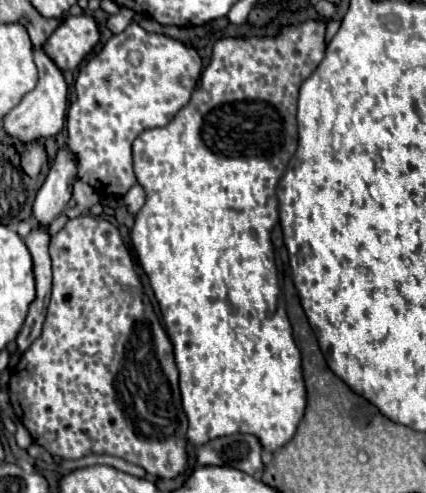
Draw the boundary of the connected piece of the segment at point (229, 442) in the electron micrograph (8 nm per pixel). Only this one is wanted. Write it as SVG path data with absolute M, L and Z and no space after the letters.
M231 434L213 438L197 448L197 462L201 466L231 466L247 474L255 474L263 466L263 446L253 434Z

